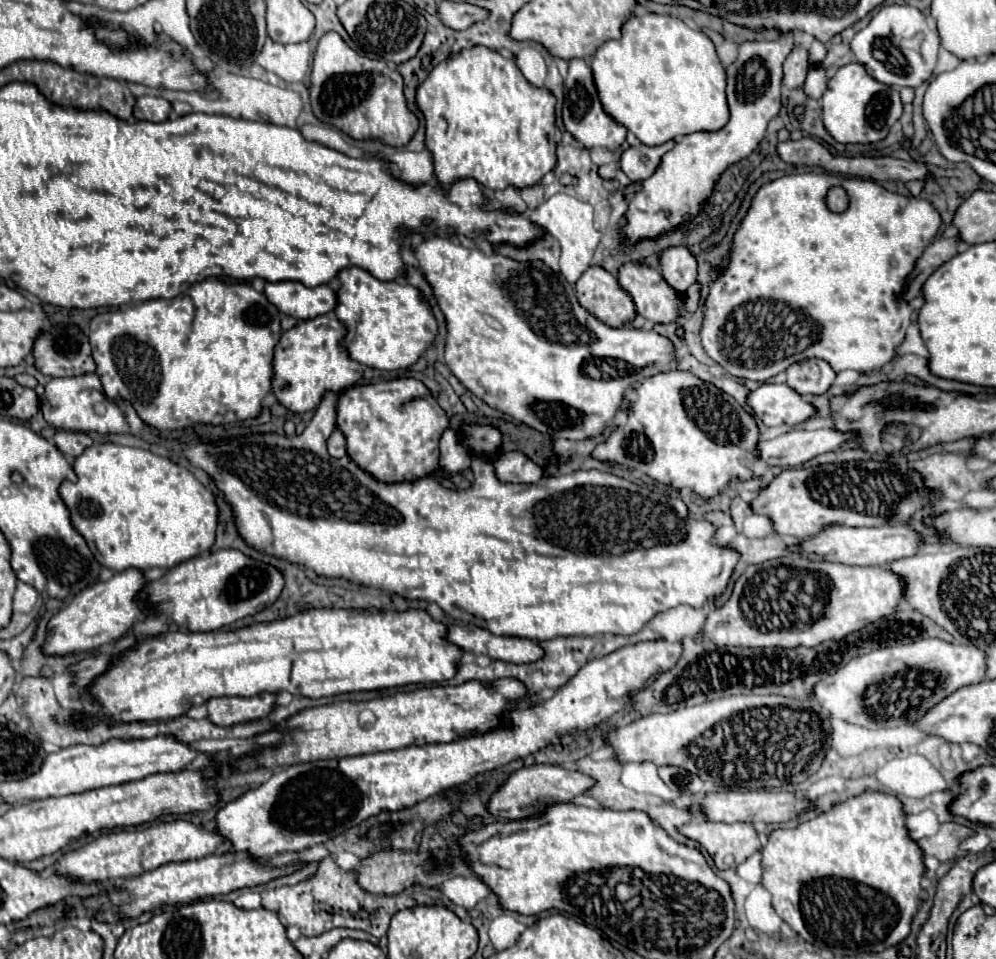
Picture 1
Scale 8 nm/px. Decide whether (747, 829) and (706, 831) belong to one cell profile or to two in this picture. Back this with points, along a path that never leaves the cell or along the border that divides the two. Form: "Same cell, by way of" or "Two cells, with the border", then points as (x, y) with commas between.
Same cell, by way of (726, 833)

